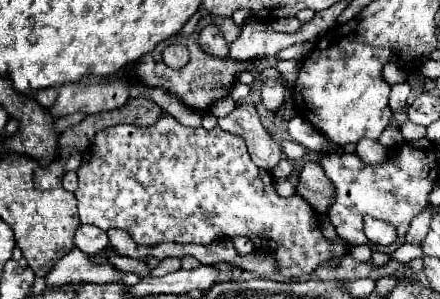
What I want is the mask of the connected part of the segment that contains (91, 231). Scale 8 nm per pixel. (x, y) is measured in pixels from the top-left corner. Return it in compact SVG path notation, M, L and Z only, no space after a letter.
M80 224L78 230L76 230L76 234L74 234L74 244L76 244L82 252L98 254L98 252L102 252L102 250L108 246L108 238L106 238L104 230L94 228L94 226Z

